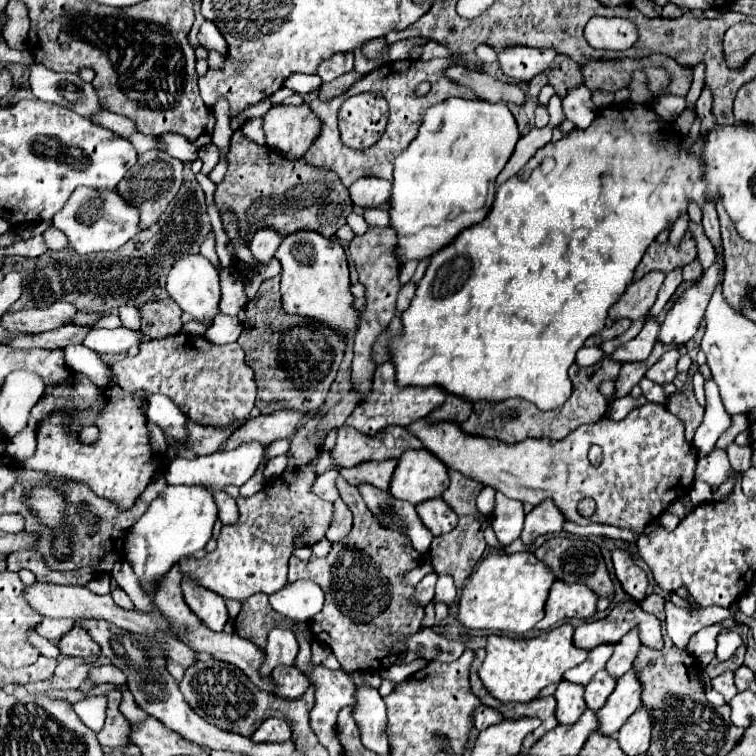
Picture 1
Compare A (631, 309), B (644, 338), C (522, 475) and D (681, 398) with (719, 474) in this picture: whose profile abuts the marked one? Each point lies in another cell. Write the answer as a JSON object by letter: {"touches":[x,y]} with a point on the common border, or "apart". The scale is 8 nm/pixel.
{"A":"apart","B":"apart","C":{"touches":[695,468]},"D":"apart"}

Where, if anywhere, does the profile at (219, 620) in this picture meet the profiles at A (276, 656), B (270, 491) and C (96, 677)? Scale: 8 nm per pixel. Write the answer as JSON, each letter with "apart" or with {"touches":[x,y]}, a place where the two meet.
{"A":"apart","B":{"touches":[204,587]},"C":"apart"}

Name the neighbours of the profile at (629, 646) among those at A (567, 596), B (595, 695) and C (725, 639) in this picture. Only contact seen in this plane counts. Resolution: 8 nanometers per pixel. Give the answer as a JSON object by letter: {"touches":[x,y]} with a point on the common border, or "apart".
{"A":"apart","B":{"touches":[610,675]},"C":"apart"}

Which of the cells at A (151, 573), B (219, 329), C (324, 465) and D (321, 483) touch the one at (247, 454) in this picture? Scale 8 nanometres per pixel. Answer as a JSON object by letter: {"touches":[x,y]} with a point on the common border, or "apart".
{"A":{"touches":[191,486]},"B":"apart","C":"apart","D":"apart"}

